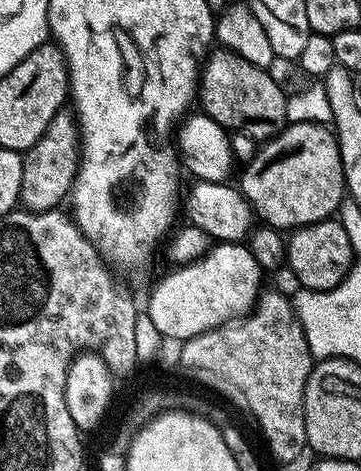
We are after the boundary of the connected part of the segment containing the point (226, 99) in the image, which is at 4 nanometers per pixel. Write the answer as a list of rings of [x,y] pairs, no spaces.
[[[218,48],[217,51],[207,60],[202,72],[202,80],[199,79],[198,90],[200,93],[200,104],[203,111],[215,120],[221,127],[230,132],[244,132],[258,142],[267,141],[280,133],[287,123],[287,93],[283,85],[276,83],[267,70],[258,68],[248,60],[242,59],[236,53]]]

